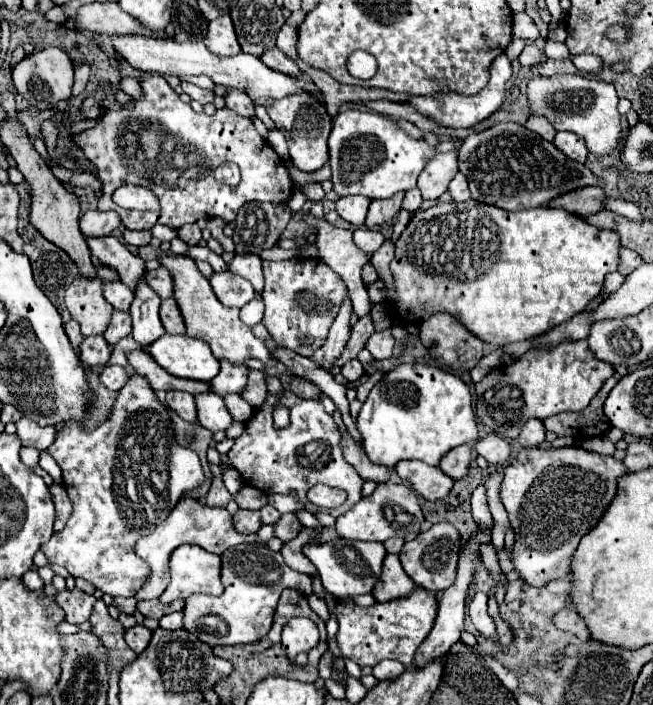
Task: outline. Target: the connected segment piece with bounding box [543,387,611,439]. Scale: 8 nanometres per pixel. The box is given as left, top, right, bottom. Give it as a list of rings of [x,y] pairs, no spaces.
[[[603,387],[591,401],[591,405],[581,411],[581,413],[557,413],[549,419],[545,419],[545,429],[561,435],[571,435],[575,439],[581,437],[595,437],[595,435],[605,435],[611,429],[609,419],[603,415],[603,403],[609,395],[609,389]]]

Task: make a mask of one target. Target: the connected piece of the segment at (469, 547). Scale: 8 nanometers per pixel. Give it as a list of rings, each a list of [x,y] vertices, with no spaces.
[[[477,533],[475,539],[467,541],[463,545],[463,551],[461,551],[461,557],[459,557],[459,571],[457,571],[457,579],[455,583],[441,591],[439,593],[439,613],[437,613],[437,619],[435,619],[435,625],[431,629],[431,633],[427,635],[427,639],[419,645],[419,649],[415,651],[415,659],[413,659],[413,669],[421,669],[423,665],[429,665],[431,661],[439,661],[449,649],[453,643],[459,641],[459,635],[463,631],[463,611],[465,611],[465,595],[467,595],[467,589],[471,585],[471,579],[473,579],[473,571],[475,571],[475,557],[479,553],[479,547],[483,541],[491,541],[491,533]]]

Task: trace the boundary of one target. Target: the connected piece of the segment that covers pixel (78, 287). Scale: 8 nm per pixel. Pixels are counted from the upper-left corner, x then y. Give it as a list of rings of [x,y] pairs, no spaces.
[[[77,277],[73,285],[65,291],[65,305],[71,317],[81,325],[81,333],[87,335],[103,335],[109,327],[113,307],[105,301],[101,293],[101,279],[85,279]]]

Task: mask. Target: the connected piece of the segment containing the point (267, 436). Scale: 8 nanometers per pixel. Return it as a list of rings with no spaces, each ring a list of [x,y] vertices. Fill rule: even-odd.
[[[283,389],[281,395],[267,393],[265,403],[255,411],[257,413],[245,423],[243,435],[237,437],[235,445],[227,451],[227,459],[231,467],[239,471],[239,475],[243,477],[243,483],[263,491],[265,495],[295,493],[297,499],[305,503],[305,507],[311,513],[321,511],[317,505],[313,505],[307,499],[307,491],[313,485],[323,483],[323,485],[345,489],[349,493],[347,503],[327,511],[333,517],[343,515],[349,507],[353,507],[361,499],[361,485],[363,485],[361,477],[341,457],[341,433],[333,417],[325,413],[321,401],[307,401]],[[275,403],[285,403],[291,411],[291,423],[285,429],[277,429],[273,425],[271,413],[273,413]]]

